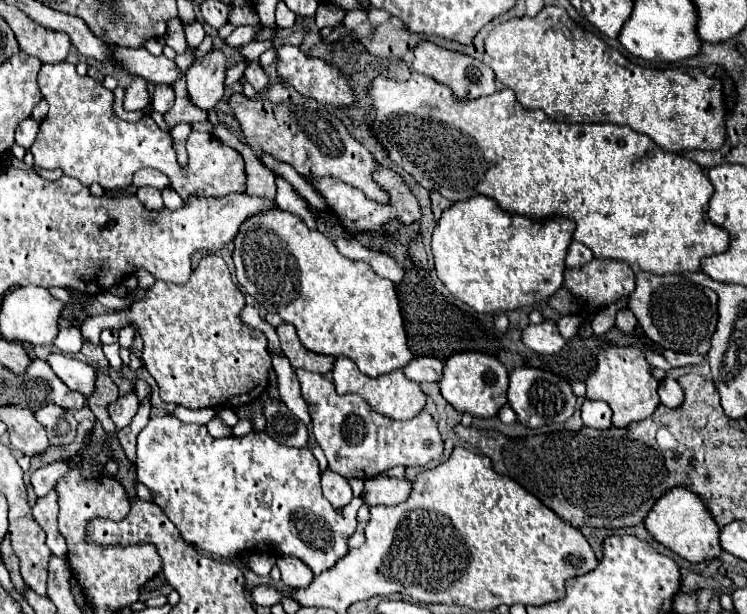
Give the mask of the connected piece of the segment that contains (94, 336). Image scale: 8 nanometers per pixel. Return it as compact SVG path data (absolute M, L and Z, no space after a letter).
M207 254L199 260L197 268L193 268L189 280L185 284L167 284L165 280L155 280L155 284L151 288L147 288L145 296L141 300L137 300L133 304L131 310L125 310L120 312L105 312L105 314L97 314L97 316L89 316L83 324L81 324L81 334L85 340L93 342L93 344L99 344L99 334L101 330L105 328L123 328L129 323L133 322L139 326L139 332L141 332L141 338L145 342L145 348L143 348L143 360L145 360L145 368L149 370L149 374L155 378L155 382L159 384L159 396L163 402L171 402L171 404L181 404L181 406L187 406L187 408L215 408L215 406L239 406L243 402L255 402L261 398L261 394L267 390L269 386L269 370L271 370L271 356L267 352L267 338L261 330L255 330L247 324L243 324L241 320L241 310L245 308L245 294L233 284L231 280L231 274L229 274L229 268L225 264L225 260L217 254Z

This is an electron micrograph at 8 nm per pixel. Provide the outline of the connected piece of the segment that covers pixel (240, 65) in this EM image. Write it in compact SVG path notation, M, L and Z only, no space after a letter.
M239 60L235 66L231 66L231 68L227 70L227 76L225 76L225 90L229 90L229 88L243 76L247 64L249 64L247 60Z

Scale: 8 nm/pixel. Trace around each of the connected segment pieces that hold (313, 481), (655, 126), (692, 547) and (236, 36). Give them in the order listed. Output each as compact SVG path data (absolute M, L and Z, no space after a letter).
M155 416L149 420L149 424L139 432L137 436L137 458L135 458L135 470L137 470L137 480L141 484L145 484L151 494L153 494L153 502L169 516L169 520L177 526L177 530L181 532L183 540L189 542L191 546L207 552L207 554L215 554L221 558L229 558L235 560L239 556L239 552L267 552L273 556L283 556L283 554L293 554L297 558L301 558L311 570L313 574L321 574L323 570L329 570L339 558L343 558L347 554L347 538L355 532L355 516L359 510L357 502L351 502L349 506L345 506L343 512L335 512L335 508L323 498L321 494L321 470L317 464L317 458L311 454L309 448L289 448L289 446L281 446L277 444L271 436L267 436L265 432L249 432L245 436L227 436L227 438L213 438L209 436L207 428L203 424L185 424L181 420L177 420L175 416Z
M545 6L537 16L511 18L497 24L485 38L489 66L497 80L517 94L523 108L541 108L555 122L613 122L627 124L651 136L663 150L719 150L725 142L723 84L709 78L701 68L645 68L627 60L593 32L583 30L569 18L565 8Z
M675 488L665 496L661 496L651 508L649 516L645 518L645 528L653 536L653 540L667 546L681 558L689 560L691 564L699 564L703 560L717 558L721 554L719 526L703 506L703 500L685 488Z
M239 26L239 28L235 28L227 38L225 38L225 44L227 46L233 46L233 48L237 48L237 46L243 46L243 44L249 44L249 40L251 40L251 36L257 32L259 28L251 28L251 26Z

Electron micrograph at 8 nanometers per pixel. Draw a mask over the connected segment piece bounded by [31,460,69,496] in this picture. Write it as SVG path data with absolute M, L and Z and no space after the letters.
M55 460L55 462L51 462L51 464L43 466L43 468L39 468L37 472L33 472L31 484L33 484L33 488L35 488L35 494L37 494L37 496L45 496L45 494L57 484L57 480L59 480L61 476L65 476L67 470L69 470L69 466L67 466L65 462Z

